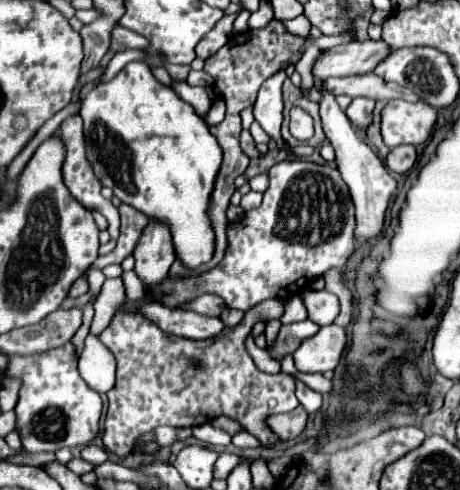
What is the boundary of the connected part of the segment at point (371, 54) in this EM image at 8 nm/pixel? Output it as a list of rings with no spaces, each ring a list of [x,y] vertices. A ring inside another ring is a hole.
[[[352,41],[346,45],[320,51],[312,65],[314,79],[362,75],[374,71],[374,67],[386,57],[390,47],[382,41]]]

